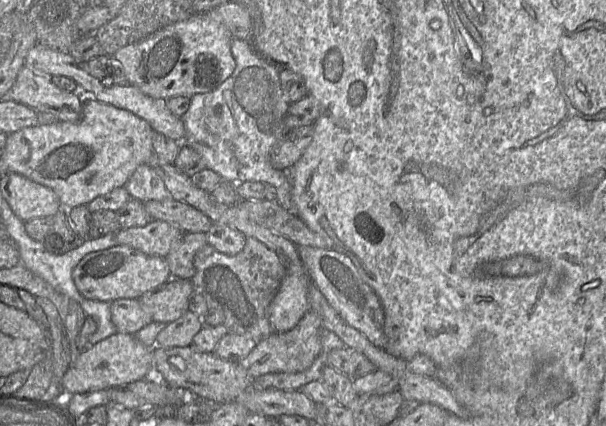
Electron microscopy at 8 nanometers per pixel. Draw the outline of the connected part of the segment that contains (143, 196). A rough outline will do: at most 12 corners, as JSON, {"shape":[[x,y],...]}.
{"shape":[[146,163],[124,187],[141,202],[171,198],[163,180]]}

